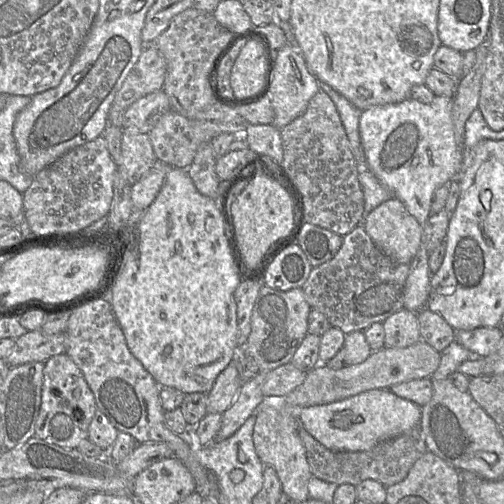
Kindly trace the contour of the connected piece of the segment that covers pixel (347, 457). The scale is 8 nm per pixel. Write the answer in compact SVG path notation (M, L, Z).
M299 420L298 433L305 447L306 458L312 475L337 486L343 484L357 486L368 479L380 482L385 487L395 485L407 477L415 462L428 451L419 426L362 452L338 452L325 448L306 431Z

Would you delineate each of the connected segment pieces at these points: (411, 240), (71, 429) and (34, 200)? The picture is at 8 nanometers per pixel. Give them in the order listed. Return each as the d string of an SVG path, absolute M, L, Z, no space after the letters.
M401 200L384 201L362 224L383 254L395 263L410 264L421 243L421 226Z
M58 354L45 361L41 405L35 426L36 437L63 448L77 448L80 442L88 438L88 428L96 410L94 394L82 371L69 355Z
M102 136L78 146L34 176L32 184L23 194L24 216L34 236L40 238L77 239L83 230L95 221L107 216L113 199L113 181L117 165L111 158Z

